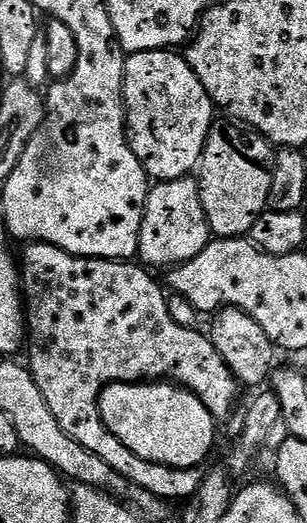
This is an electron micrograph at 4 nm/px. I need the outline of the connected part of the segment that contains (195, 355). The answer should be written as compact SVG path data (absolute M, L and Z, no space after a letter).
M33 242L22 247L23 249L23 258L21 254L21 290L25 295L25 350L26 353L31 353L31 362L29 361L29 369L31 375L33 376L33 380L37 384L37 388L41 388L41 396L45 400L45 404L49 404L49 412L53 412L53 416L57 416L57 424L61 424L61 428L65 428L65 432L69 436L73 436L73 440L77 440L81 443L86 450L89 452L93 452L97 456L101 456L101 460L105 460L105 464L109 464L114 468L116 474L122 474L124 478L127 479L128 483L134 484L136 486L143 486L146 490L151 494L155 494L158 498L162 498L164 500L170 500L170 498L183 498L182 500L190 499L193 495L195 495L199 491L199 486L203 483L205 474L202 469L196 468L194 470L182 470L181 468L169 468L168 466L162 466L161 464L157 464L156 462L150 462L149 460L141 460L141 456L137 456L133 452L129 452L129 448L125 448L125 444L121 444L121 440L117 440L117 436L113 436L113 432L109 432L109 428L105 428L105 424L101 420L101 412L99 411L99 397L101 396L101 392L106 386L110 386L112 382L141 382L141 381L149 381L149 382L158 382L160 380L166 380L169 382L175 383L176 386L184 386L189 392L193 392L196 396L201 400L201 404L205 404L205 408L209 408L209 412L216 420L226 420L230 417L233 407L240 401L239 398L239 389L241 389L241 383L238 378L235 377L235 373L230 370L225 364L225 360L221 360L221 356L217 352L217 348L213 345L210 340L210 337L206 333L199 334L200 331L198 329L190 330L189 328L185 328L181 324L177 324L173 320L173 316L169 316L169 304L167 303L167 294L165 293L164 287L161 285L159 287L159 282L154 278L152 271L150 269L144 268L142 265L134 266L136 263L131 260L112 260L109 258L79 258L75 254L70 254L69 252L65 252L61 248L57 248L56 246L50 246L49 244L45 244L44 242Z

